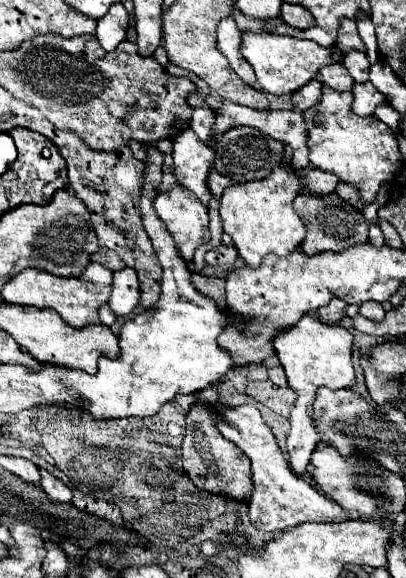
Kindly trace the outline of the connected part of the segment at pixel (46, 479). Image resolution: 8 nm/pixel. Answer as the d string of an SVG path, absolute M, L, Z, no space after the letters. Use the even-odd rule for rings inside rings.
M41 470L41 488L55 502L71 502L71 498L73 498L73 492L47 470Z

